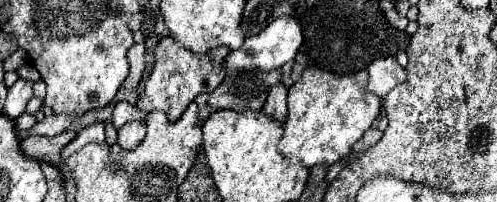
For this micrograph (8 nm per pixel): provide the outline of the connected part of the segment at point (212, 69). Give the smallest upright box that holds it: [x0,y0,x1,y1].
[137,37,229,121]

